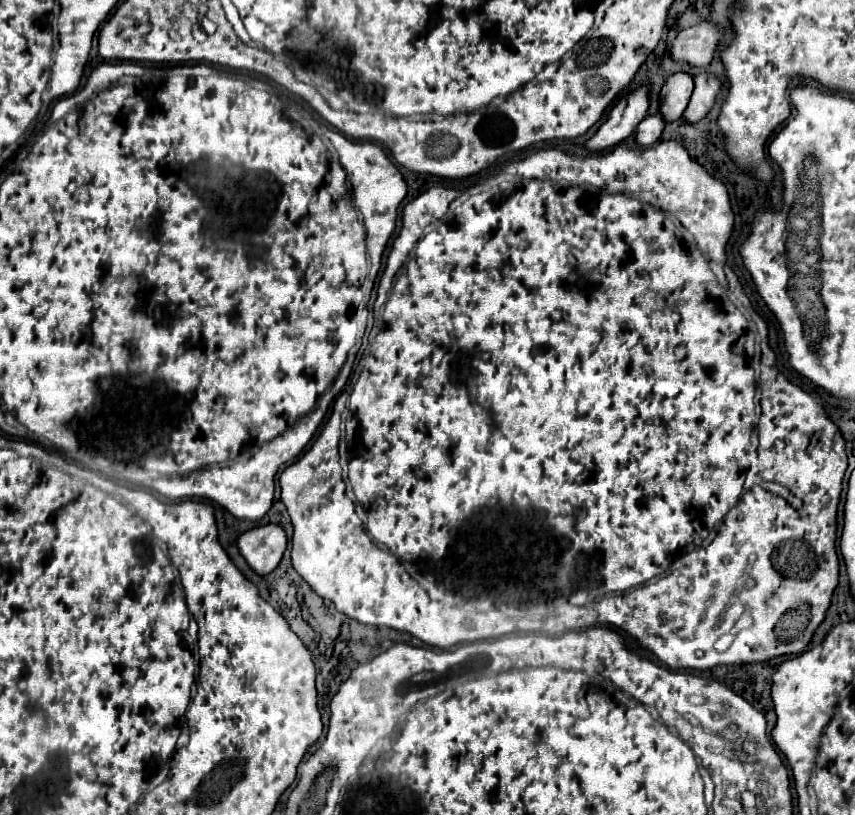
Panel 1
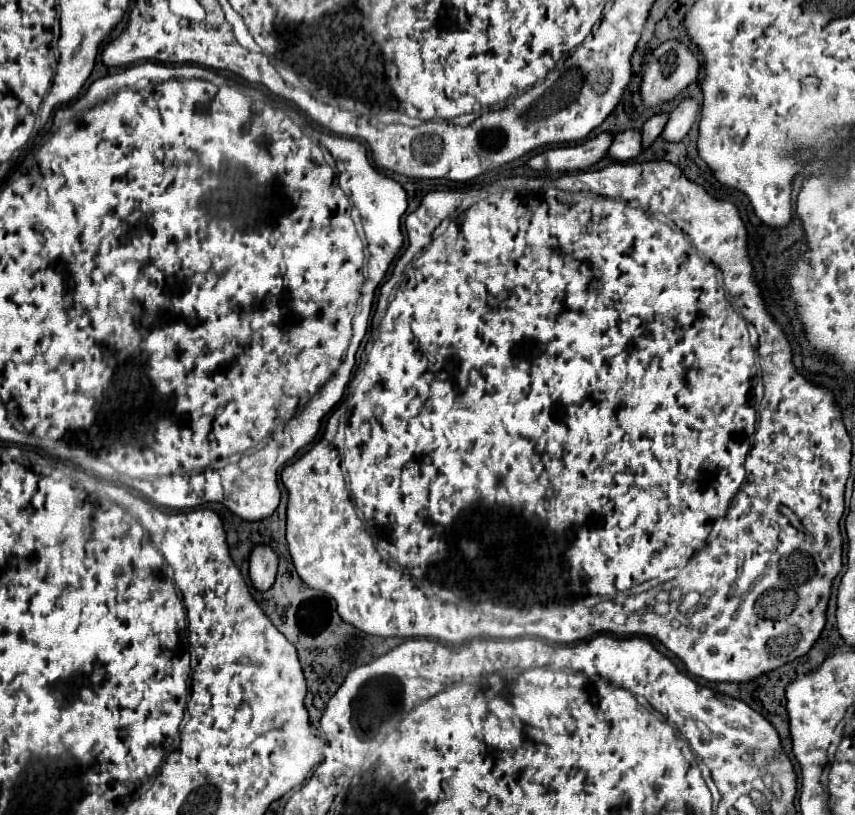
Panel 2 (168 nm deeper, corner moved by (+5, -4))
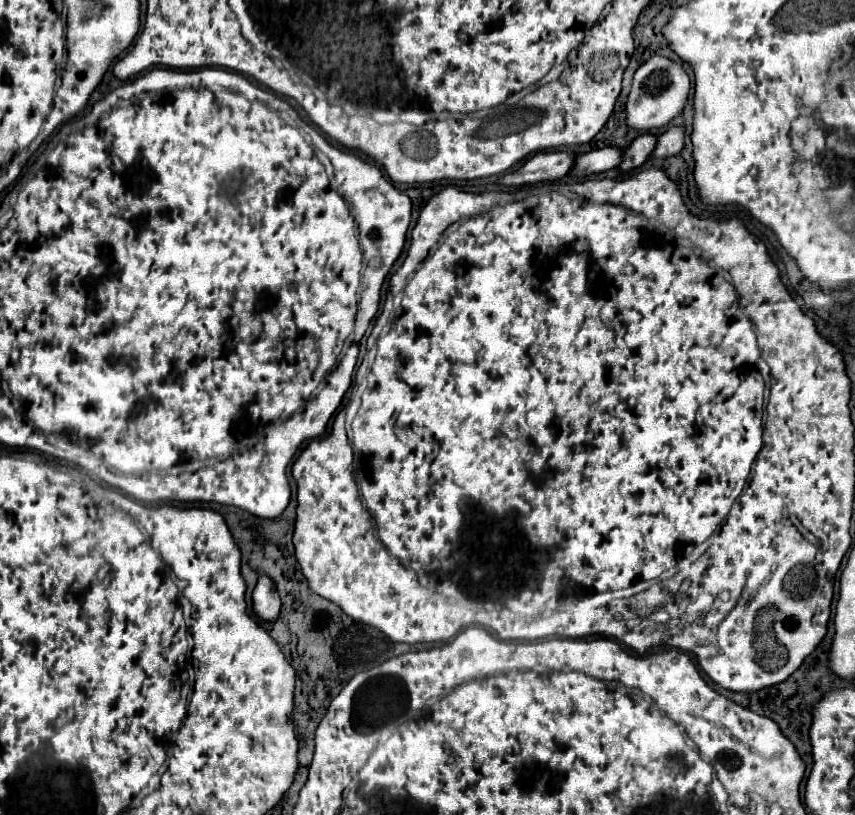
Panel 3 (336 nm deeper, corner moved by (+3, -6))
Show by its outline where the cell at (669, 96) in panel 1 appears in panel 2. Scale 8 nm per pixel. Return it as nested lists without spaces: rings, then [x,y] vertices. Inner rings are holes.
[[[658,112],[658,114],[654,114],[654,116],[644,124],[644,128],[642,128],[642,138],[644,138],[642,146],[644,146],[644,148],[648,148],[648,146],[660,136],[660,132],[662,132],[664,126],[666,126],[666,122],[668,122],[668,114]]]

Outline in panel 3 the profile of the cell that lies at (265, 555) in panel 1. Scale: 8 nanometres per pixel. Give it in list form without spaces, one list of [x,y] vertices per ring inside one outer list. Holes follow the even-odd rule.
[[[260,576],[252,600],[254,600],[252,608],[254,608],[254,614],[258,618],[262,618],[264,622],[274,622],[278,618],[282,602],[280,602],[280,596],[274,590],[274,584],[270,582],[270,578]]]

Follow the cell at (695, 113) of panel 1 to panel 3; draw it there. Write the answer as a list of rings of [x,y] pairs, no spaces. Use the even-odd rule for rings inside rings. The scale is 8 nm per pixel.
[[[668,128],[656,142],[656,148],[652,152],[654,158],[668,158],[676,156],[682,150],[684,144],[684,130],[682,128]]]

